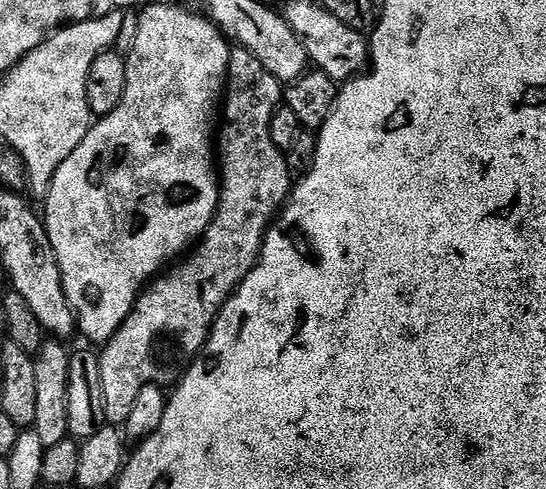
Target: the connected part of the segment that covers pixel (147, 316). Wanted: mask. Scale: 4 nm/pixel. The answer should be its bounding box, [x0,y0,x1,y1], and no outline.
[99,49,294,425]

